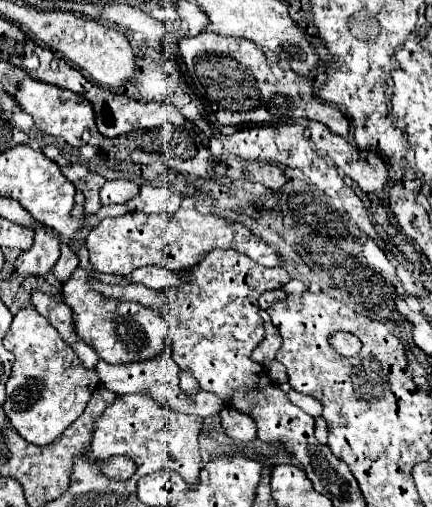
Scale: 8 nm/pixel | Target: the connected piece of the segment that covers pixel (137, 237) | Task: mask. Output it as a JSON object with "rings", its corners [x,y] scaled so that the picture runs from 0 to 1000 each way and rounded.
{"rings":[[[414,412],[400,424],[340,424],[340,420],[289,420],[285,428],[238,432],[201,467],[206,515],[215,531],[262,542],[294,542],[317,527],[361,523],[398,535],[419,535],[456,523],[493,491],[544,491],[609,527],[641,527],[641,495],[595,471],[558,440],[521,440],[502,424],[465,424],[451,412]]]}

